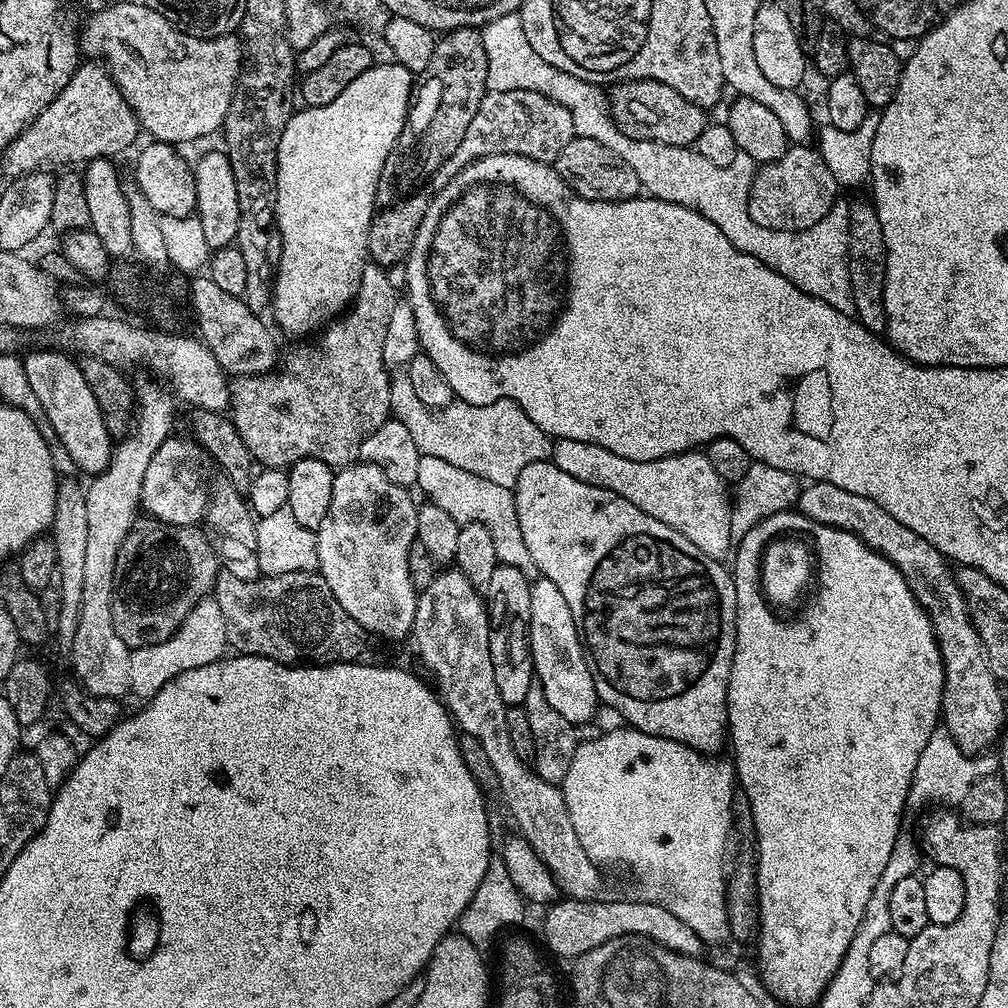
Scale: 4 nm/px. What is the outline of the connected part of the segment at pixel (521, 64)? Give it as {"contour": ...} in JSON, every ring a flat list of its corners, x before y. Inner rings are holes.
{"contour":[[507,12,505,16,494,18,489,24,483,25,482,35,486,46,486,82,489,92,534,90,566,106,566,110,570,110,576,135,602,142,602,146,618,154,618,158,622,158,622,162,626,162,626,166,638,174,641,189,651,199,674,202,702,214,702,218,710,218,710,222,714,222,714,226,718,226,718,230,722,230,722,234,726,234,734,246,743,248,746,254,750,254,750,258,758,258,758,262,770,266,770,270,794,282,798,290,834,306,834,310,842,314,856,315,848,273,850,207,847,203,833,204,814,226,789,235,788,244,768,244,774,240,773,232,766,226,758,226,758,222,750,218,748,209,748,191,758,167,750,154,739,151,732,166,723,168,704,158,695,147,666,146,622,134,608,112,605,89,582,78,574,78,574,74,566,74,550,66,550,62,542,62,534,46,526,42,522,22,515,12]]}

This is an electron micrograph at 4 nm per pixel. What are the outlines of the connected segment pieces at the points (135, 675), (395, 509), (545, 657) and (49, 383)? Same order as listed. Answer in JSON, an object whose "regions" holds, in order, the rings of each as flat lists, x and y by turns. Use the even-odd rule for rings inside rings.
{"regions":[[[212,598,202,601,182,622,180,630,166,642,137,648,130,655,130,692,134,697,150,698,166,686,178,674,206,666,221,659,229,647,226,636,226,621]],[[358,462,347,465,339,469,334,475,329,510,315,533,319,574,326,578,327,585,330,586,330,590,333,591,334,596,338,599,338,602,341,603,342,608,364,628,365,633,369,635,374,634,386,640,407,639,411,635,414,614,417,612,416,597,418,592,417,589,414,588,413,583,410,582,409,552,410,546,417,541,418,506,416,502,413,502,411,496,407,492,409,491,403,485,390,482,390,480,386,478,386,474,383,474,382,470,378,469,373,464]],[[543,578,531,581,530,590,530,642,532,643,531,667,535,679,539,680,546,699,566,722,581,726,598,709,598,697,594,690,594,678,588,669,588,658,584,655,584,645,580,642,580,630,562,598,558,586],[536,667,536,668,535,668]],[[48,348,25,355,23,361,26,378,38,402,42,402,44,419,50,422,54,434,58,434,58,442,66,446,66,454,70,454,73,465,91,474,104,472,112,461,114,437,106,430,102,410,98,410,98,402,86,378,82,378,79,363,64,352,51,352]]]}

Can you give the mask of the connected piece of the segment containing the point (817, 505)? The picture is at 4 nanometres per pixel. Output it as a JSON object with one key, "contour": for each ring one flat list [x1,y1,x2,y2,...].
{"contour":[[812,482,801,487,798,511,814,522,822,522,826,526,834,526,854,534,866,546,870,546,875,552,885,556,900,571,902,578,906,578,906,586,910,586,914,598,924,607,924,612,930,618,938,642,940,657,944,663,944,689,940,703,943,727,948,729,950,738,954,738,954,742,958,742,962,751,969,754,987,753,991,749,988,747,991,744,993,747,999,741,1001,732,1006,728,1004,696,1000,693,1001,685,998,683,996,675,992,673,988,665,984,647,978,638,978,630,974,630,972,625,968,607,962,598,962,590,956,582,953,565,945,560,938,549,930,546,930,542,926,542,926,538,922,538,922,534,914,534,914,530,910,530,910,526,902,526,902,522,898,522,898,518,894,518,894,514,886,514,886,510,882,510,882,506,878,506,878,502,870,502,870,498,862,498,862,494,850,494,850,490,842,490,842,486]]}

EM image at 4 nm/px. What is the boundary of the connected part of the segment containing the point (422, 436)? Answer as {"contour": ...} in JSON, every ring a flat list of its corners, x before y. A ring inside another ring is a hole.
{"contour":[[400,374,392,380,390,402,391,415,410,430,421,456,442,458,499,486,515,489,518,474,530,462,547,460,552,455,553,441,512,400,499,400,486,406,453,402,452,412,443,408,433,410,419,400,409,376],[448,416,452,416,452,436,448,436]]}

